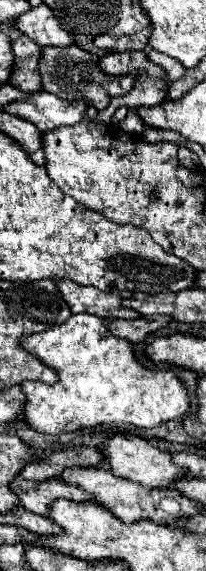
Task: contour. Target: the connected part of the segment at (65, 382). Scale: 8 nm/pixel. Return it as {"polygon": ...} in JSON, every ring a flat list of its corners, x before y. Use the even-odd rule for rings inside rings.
{"polygon":[[70,315,62,325,42,333,24,335,22,347,58,373,58,381,54,385,20,385,26,397,22,419,38,433,58,435,62,431,70,433,108,423,156,427,182,417,190,409,188,393,180,379,168,369,152,369,136,361,132,345,126,339,110,335,104,319,96,315]]}

